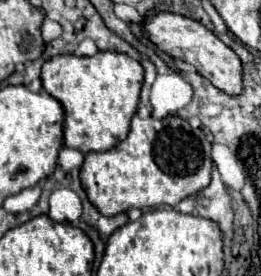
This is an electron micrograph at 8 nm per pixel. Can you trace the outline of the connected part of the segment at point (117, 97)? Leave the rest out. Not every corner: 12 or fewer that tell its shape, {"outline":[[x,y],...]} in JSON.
{"outline":[[120,52],[56,56],[42,88],[64,108],[64,146],[122,142],[144,68]]}

